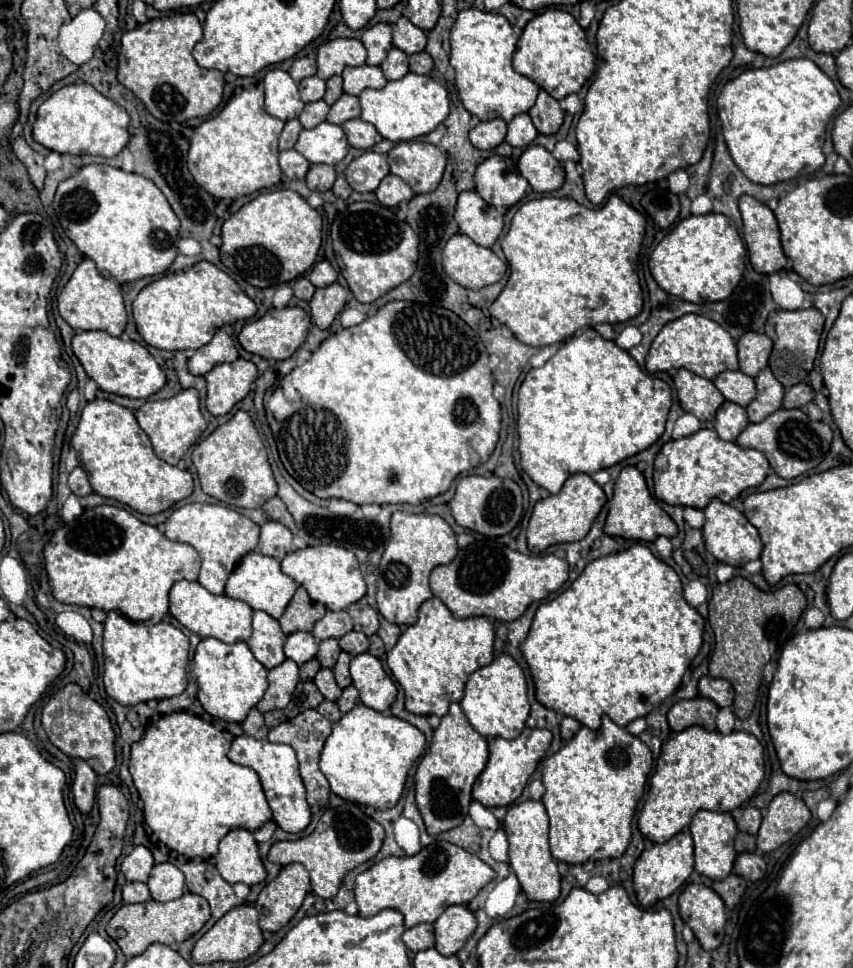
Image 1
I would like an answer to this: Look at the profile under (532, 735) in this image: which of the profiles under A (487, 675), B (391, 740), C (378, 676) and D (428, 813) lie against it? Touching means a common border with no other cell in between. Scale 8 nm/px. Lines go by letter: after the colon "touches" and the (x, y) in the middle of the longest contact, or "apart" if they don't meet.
A: touches (507, 738)
B: apart
C: apart
D: touches (482, 769)

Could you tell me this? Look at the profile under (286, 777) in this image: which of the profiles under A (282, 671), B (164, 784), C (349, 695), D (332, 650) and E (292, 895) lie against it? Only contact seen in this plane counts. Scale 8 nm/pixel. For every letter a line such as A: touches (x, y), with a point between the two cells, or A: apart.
A: apart
B: touches (256, 774)
C: apart
D: apart
E: apart

